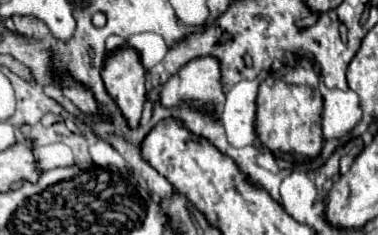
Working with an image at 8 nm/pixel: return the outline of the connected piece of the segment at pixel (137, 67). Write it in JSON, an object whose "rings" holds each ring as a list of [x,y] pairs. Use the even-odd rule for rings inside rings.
{"rings":[[[118,47],[104,59],[102,79],[106,91],[114,97],[130,127],[136,127],[146,101],[146,71],[140,55],[132,47]]]}

